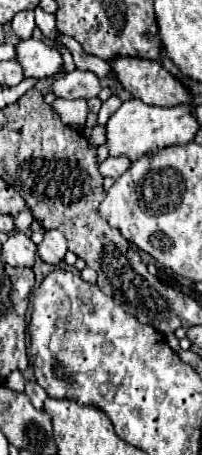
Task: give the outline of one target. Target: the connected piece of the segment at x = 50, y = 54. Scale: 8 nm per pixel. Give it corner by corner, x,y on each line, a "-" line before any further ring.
21,40
17,44
17,62
23,66
25,76
37,80
51,78
63,72
63,56
55,46
47,46
41,40

